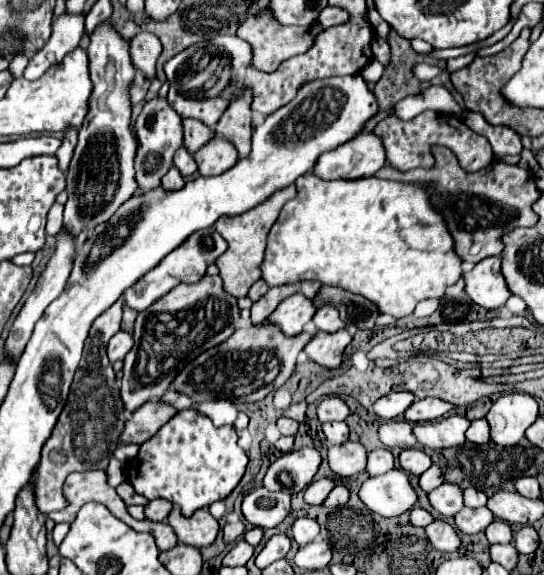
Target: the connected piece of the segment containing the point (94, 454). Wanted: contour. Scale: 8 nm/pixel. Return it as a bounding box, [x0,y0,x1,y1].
[34,299,126,515]

